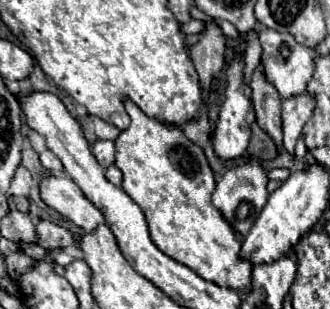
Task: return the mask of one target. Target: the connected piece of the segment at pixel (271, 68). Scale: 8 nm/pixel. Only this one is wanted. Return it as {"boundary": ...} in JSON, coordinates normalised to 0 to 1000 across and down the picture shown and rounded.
{"boundary":[[[800,87],[788,94],[782,120],[794,146],[800,243],[812,249],[812,262],[824,262],[824,275],[836,275],[836,294],[848,301],[848,314],[873,320],[873,314],[897,314],[921,301],[952,230],[952,165],[903,146],[879,107],[842,107],[842,100]]]}

